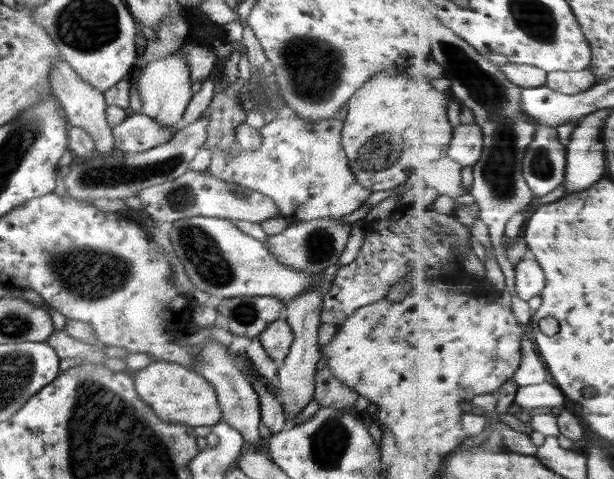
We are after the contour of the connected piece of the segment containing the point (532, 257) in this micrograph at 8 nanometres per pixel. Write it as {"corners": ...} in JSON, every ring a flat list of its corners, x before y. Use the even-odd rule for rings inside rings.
{"corners":[[529,250,516,266,517,293,524,300,541,296,547,285,547,274,537,256]]}

